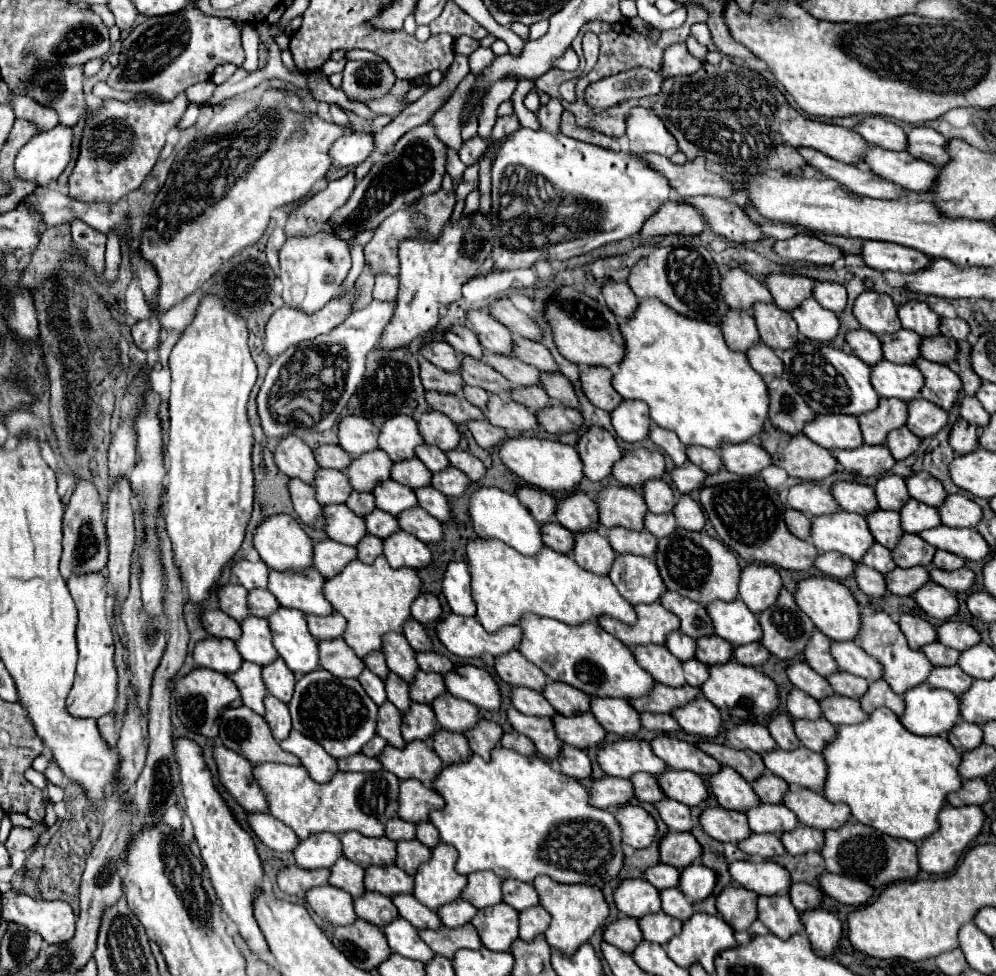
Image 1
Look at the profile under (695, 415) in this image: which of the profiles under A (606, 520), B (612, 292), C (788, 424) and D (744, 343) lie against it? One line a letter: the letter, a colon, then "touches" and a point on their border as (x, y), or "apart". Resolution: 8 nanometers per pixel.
A: apart
B: touches (633, 312)
C: touches (768, 398)
D: touches (727, 344)

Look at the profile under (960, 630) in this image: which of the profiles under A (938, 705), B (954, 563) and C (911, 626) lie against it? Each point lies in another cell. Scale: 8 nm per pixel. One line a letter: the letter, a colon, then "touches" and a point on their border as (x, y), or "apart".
A: apart
B: apart
C: touches (936, 633)

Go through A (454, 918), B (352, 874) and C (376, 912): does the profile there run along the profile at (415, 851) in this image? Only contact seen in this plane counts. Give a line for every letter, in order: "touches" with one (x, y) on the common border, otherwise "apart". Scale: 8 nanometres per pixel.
A: apart
B: apart
C: apart

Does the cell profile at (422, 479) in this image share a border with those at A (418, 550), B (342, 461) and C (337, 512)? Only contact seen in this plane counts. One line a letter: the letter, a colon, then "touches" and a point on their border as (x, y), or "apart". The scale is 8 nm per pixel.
A: apart
B: apart
C: apart

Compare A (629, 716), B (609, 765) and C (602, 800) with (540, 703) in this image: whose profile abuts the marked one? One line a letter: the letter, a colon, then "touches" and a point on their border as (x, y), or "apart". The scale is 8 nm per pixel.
A: apart
B: apart
C: apart

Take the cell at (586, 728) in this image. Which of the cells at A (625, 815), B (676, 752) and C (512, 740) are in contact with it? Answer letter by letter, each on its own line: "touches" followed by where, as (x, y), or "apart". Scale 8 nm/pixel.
A: apart
B: apart
C: apart

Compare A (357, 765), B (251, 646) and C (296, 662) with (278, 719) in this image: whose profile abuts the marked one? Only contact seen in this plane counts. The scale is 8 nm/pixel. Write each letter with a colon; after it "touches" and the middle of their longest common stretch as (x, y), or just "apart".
A: apart
B: apart
C: apart

